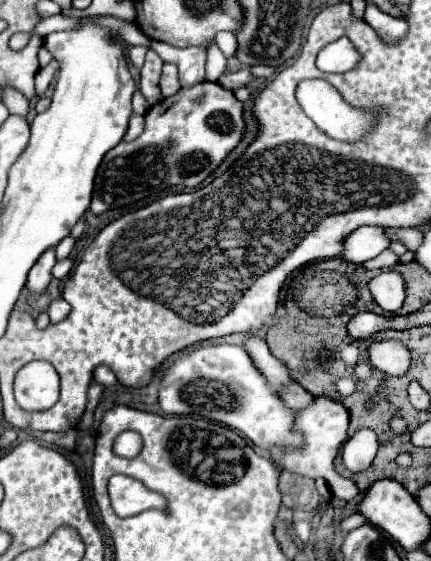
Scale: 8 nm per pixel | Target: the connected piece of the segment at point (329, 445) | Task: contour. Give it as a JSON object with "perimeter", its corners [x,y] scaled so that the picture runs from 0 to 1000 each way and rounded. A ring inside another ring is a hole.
{"perimeter":[[[735,708],[722,725],[703,729],[689,736],[689,747],[684,747],[684,758],[694,761],[694,768],[703,768],[703,779],[708,779],[708,797],[703,804],[680,804],[675,811],[647,811],[647,804],[629,804],[638,825],[652,832],[652,836],[666,836],[675,843],[694,843],[694,847],[712,847],[712,850],[745,850],[759,857],[773,886],[782,889],[796,889],[796,893],[814,893],[833,872],[828,865],[814,857],[814,854],[800,854],[791,847],[782,847],[777,840],[777,815],[787,807],[787,797],[791,790],[805,783],[805,761],[810,761],[810,736],[805,729],[773,715],[773,711],[759,711],[759,708]]]}

